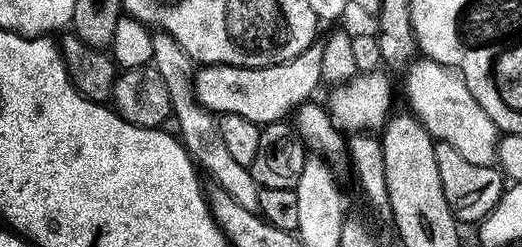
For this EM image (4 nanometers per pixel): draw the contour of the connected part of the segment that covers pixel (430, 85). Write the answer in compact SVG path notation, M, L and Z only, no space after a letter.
M429 58L412 62L406 70L405 91L408 108L420 119L426 131L440 144L453 147L475 166L490 167L498 158L501 132L479 101L471 94L460 74Z

